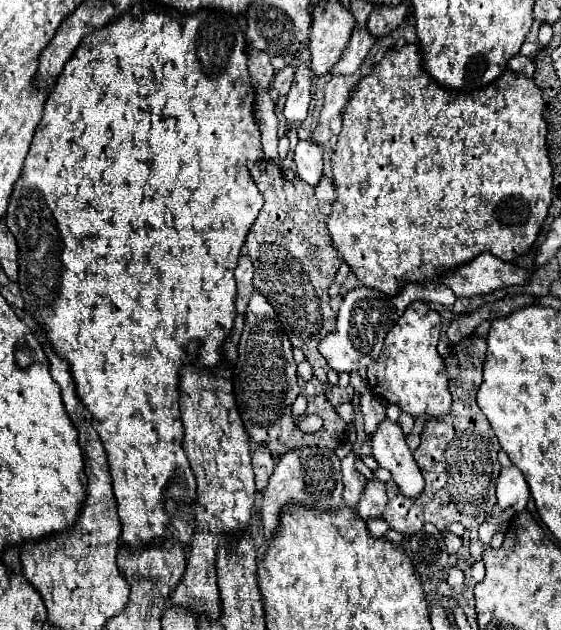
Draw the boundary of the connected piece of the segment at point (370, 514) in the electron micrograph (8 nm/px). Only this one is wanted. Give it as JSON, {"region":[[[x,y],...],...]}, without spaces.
{"region":[[[373,479],[373,481],[367,481],[367,487],[357,505],[357,511],[363,519],[379,519],[383,515],[385,503],[387,503],[385,483],[381,483],[379,479]]]}

